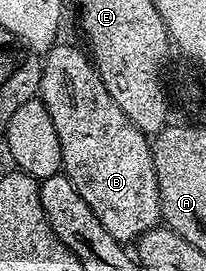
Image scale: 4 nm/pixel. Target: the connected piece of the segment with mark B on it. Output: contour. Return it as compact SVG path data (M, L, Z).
M58 42L44 53L39 99L47 106L47 114L55 122L55 134L59 134L61 167L83 202L91 206L111 238L136 242L144 232L158 227L161 220L153 149L146 133L140 132L115 106L92 59L82 49L81 52Z

